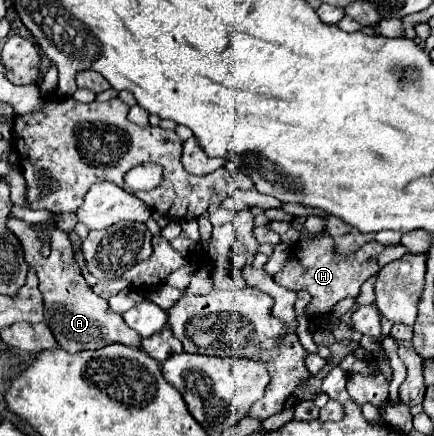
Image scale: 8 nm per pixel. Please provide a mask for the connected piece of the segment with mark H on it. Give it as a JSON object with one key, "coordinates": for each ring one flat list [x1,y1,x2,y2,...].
{"coordinates":[[326,232,318,234,316,240,306,240,300,246,294,246,290,250,290,256,284,264,284,268,274,274,274,282,280,286,286,286,288,290,306,290,312,300,310,304,304,308,304,314,316,322,322,316,326,316,340,300,350,298,350,296,358,296,360,294,360,286,370,278,378,274,378,254,384,250,384,246,380,246,376,240,370,240,368,244,364,244,358,252,350,254,350,256,338,256,334,252,332,244,326,244]]}

